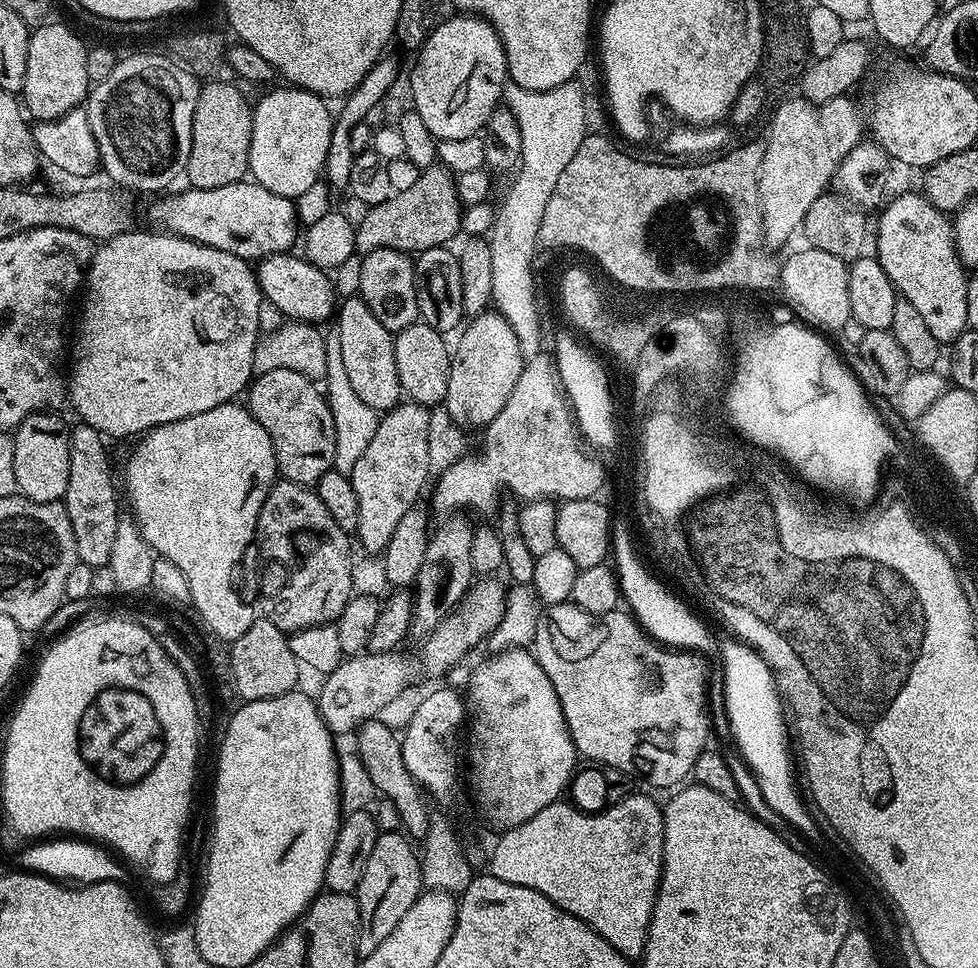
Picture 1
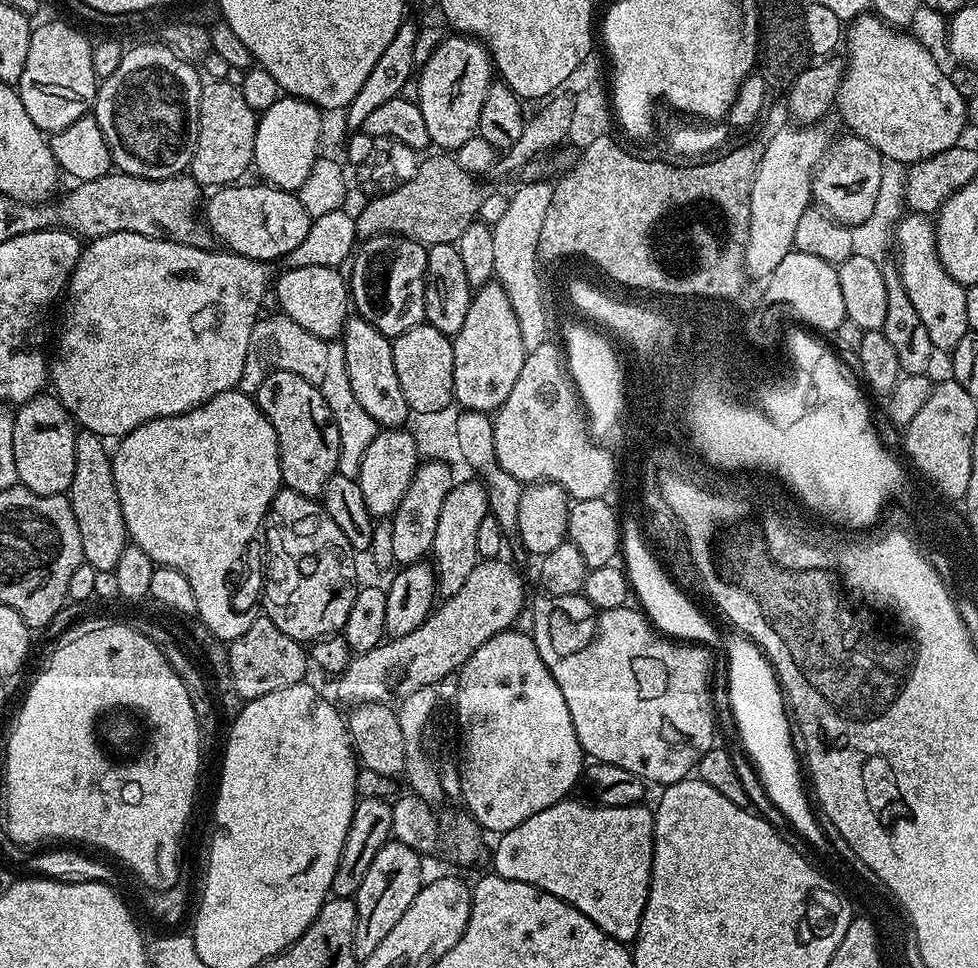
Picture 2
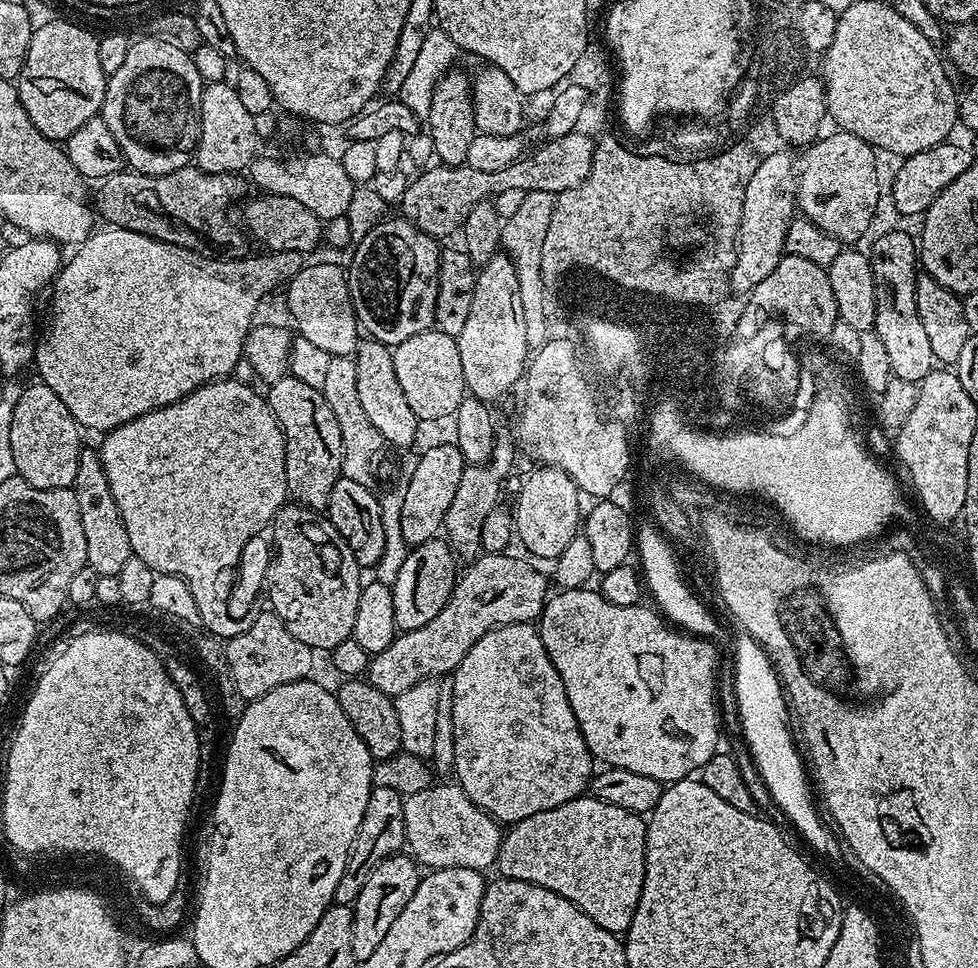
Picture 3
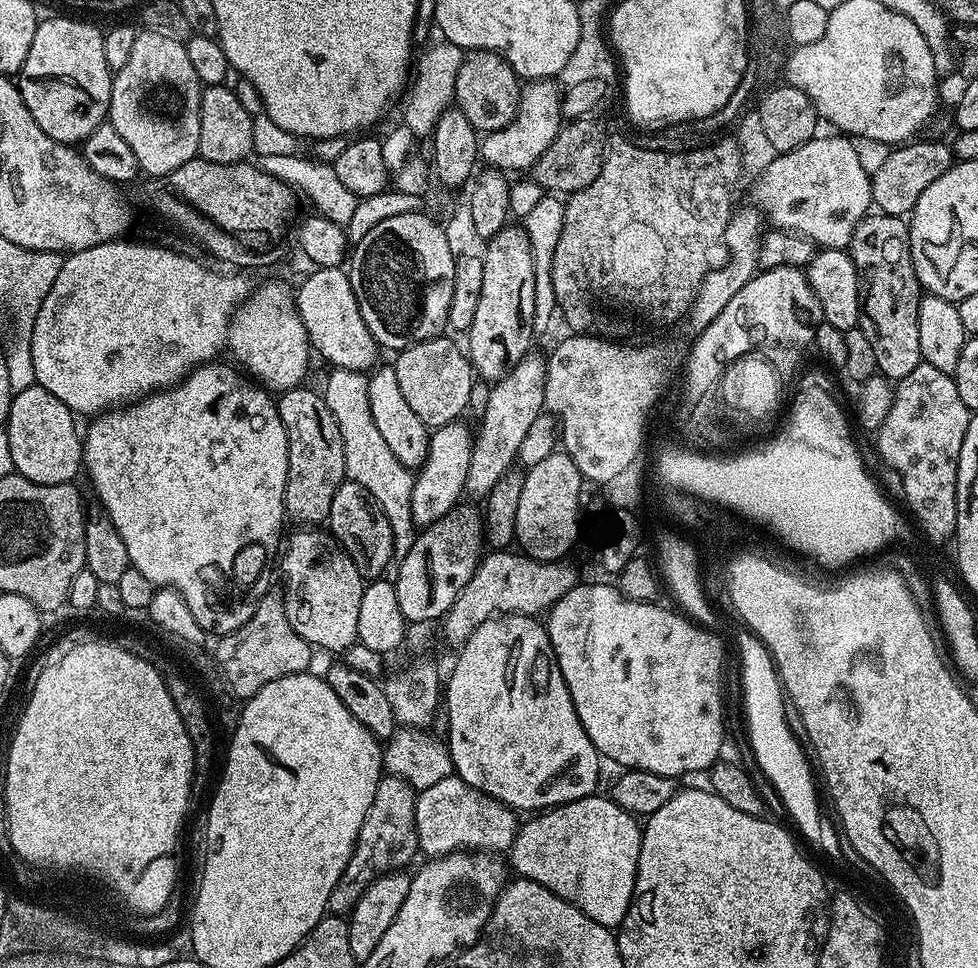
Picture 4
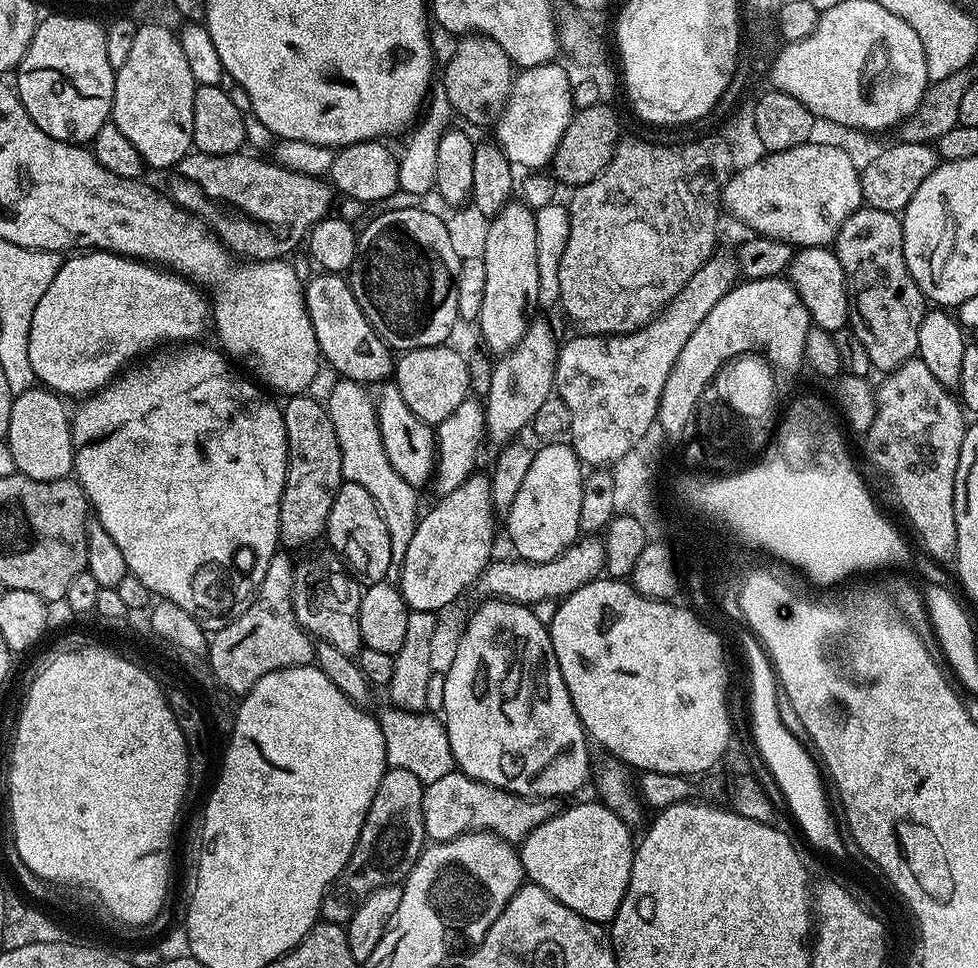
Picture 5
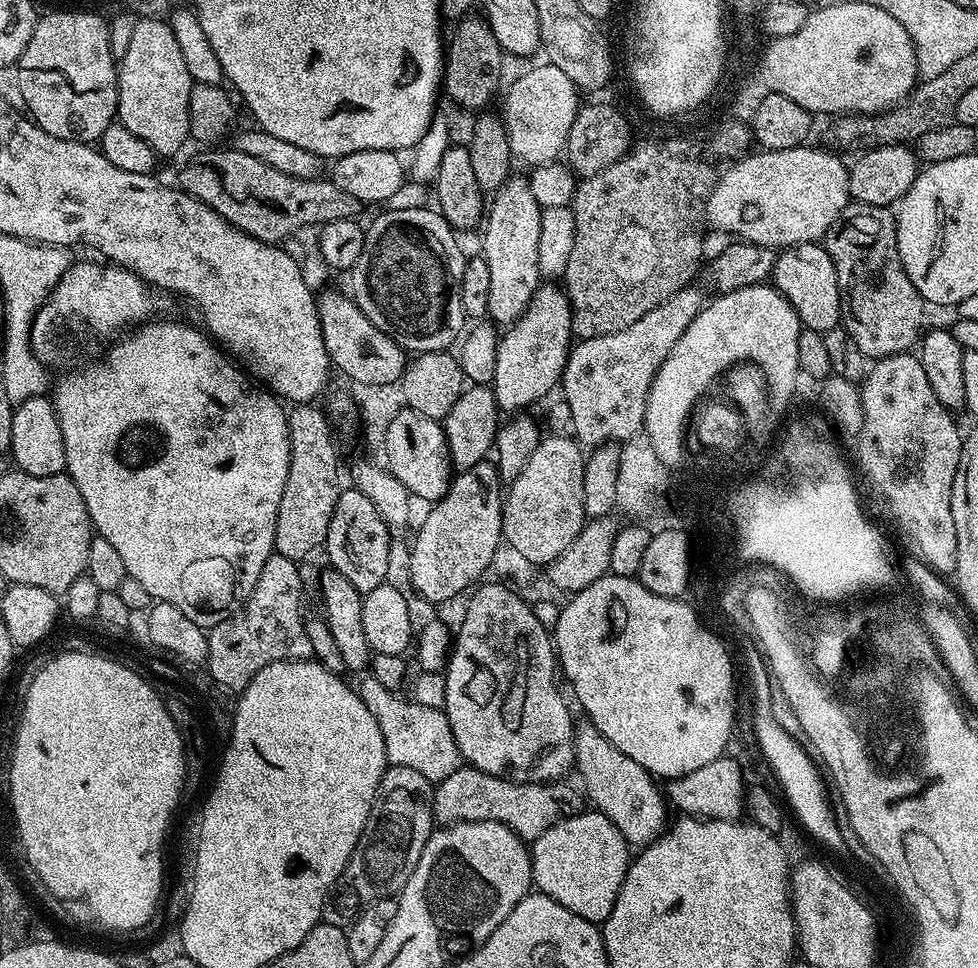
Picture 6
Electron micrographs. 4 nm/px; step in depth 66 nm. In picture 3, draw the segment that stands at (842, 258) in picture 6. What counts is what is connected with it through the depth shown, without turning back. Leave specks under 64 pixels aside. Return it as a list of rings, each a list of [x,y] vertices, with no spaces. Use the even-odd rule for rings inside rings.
[[[884,232],[867,253],[876,279],[876,323],[874,330],[882,340],[890,358],[893,376],[916,384],[927,372],[933,371],[934,357],[927,341],[922,318],[918,318],[916,277],[918,275],[918,244],[904,232]]]

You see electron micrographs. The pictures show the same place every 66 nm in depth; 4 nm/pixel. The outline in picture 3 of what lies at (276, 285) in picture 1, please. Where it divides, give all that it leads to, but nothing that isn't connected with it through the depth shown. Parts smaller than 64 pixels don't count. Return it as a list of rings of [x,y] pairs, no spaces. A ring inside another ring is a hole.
[[[309,263],[288,281],[288,312],[296,323],[298,336],[318,346],[329,356],[349,356],[355,353],[362,339],[360,321],[350,298],[348,277],[343,267],[336,264]]]

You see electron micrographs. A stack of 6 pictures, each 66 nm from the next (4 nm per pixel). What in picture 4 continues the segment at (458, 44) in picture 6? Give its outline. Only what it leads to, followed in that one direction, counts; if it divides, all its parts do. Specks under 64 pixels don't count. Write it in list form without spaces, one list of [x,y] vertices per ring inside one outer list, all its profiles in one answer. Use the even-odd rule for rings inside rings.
[[[472,50],[465,55],[461,69],[458,70],[454,100],[462,112],[466,114],[466,118],[470,121],[470,126],[474,126],[477,133],[487,134],[502,130],[516,116],[521,87],[522,81],[520,77],[516,75],[516,71],[500,55],[496,52]]]

